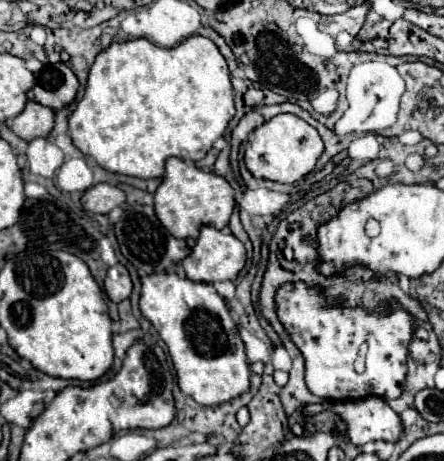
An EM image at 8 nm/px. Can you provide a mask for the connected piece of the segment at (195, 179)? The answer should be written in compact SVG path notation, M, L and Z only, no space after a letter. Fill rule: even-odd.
M170 157L166 159L166 173L162 177L162 183L154 193L154 209L160 223L174 237L196 239L202 225L212 225L216 229L228 225L228 219L234 209L234 191L224 177L210 171L206 173L178 157Z

